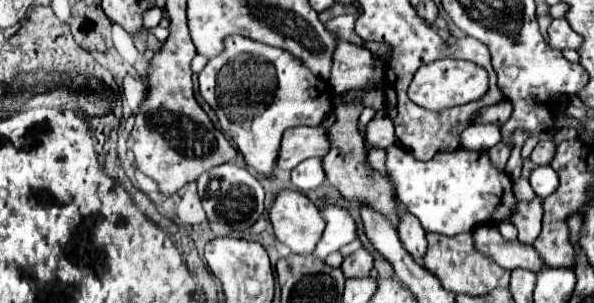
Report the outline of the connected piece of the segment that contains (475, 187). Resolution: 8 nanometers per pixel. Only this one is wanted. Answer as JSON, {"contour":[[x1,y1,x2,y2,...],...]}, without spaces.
{"contour":[[392,145,386,147,386,173,396,187,396,197,422,223,424,231,452,237,468,233,476,225,508,221,518,229,518,241,524,245,532,245,542,231,542,199,536,197,530,203,518,201,512,193,510,177,492,165,488,149,474,151,460,147,424,163,402,147]]}

